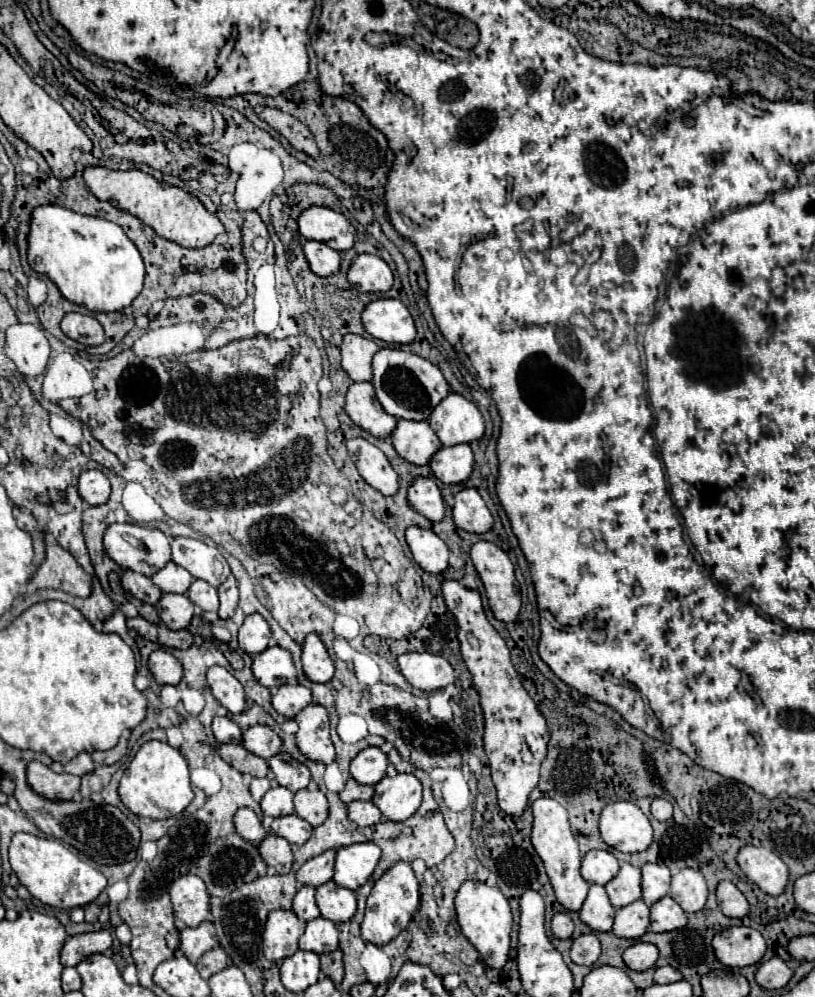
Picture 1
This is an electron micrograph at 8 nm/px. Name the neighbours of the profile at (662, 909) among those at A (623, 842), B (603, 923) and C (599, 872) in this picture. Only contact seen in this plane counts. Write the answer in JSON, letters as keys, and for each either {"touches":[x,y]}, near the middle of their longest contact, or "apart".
{"A":"apart","B":"apart","C":"apart"}

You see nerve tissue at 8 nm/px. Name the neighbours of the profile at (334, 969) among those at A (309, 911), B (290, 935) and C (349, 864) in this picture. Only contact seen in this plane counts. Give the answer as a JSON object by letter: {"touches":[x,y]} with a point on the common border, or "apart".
{"A":"apart","B":"apart","C":"apart"}

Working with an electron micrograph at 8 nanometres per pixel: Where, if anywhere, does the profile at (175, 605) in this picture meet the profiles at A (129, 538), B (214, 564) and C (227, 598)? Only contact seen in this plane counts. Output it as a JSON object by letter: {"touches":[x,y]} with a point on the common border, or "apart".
{"A":"apart","B":"apart","C":"apart"}

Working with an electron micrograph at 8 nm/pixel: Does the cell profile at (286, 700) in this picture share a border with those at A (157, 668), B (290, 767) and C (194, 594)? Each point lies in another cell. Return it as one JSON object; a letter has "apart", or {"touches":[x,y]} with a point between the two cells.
{"A":"apart","B":"apart","C":"apart"}

